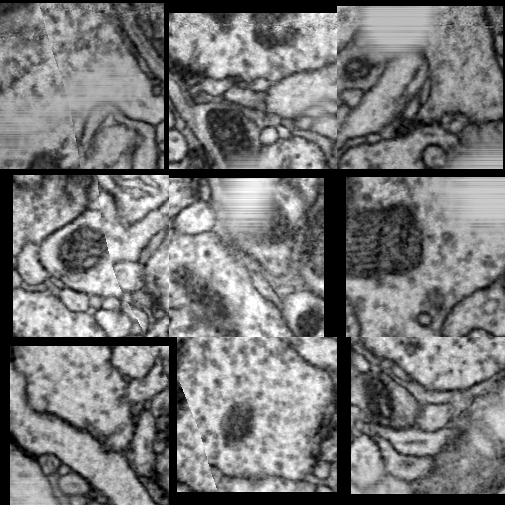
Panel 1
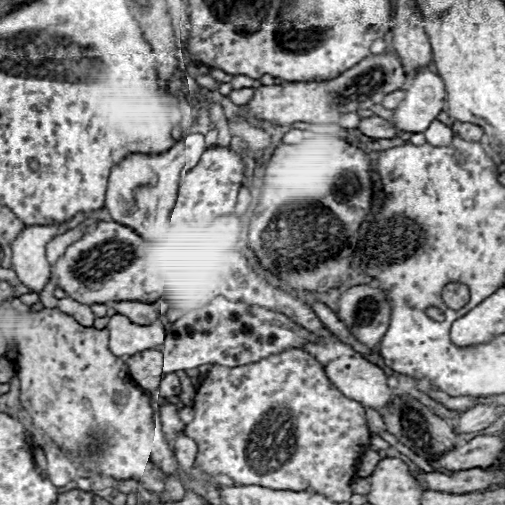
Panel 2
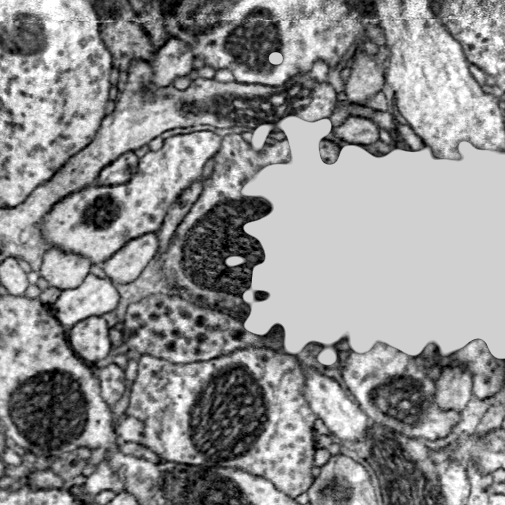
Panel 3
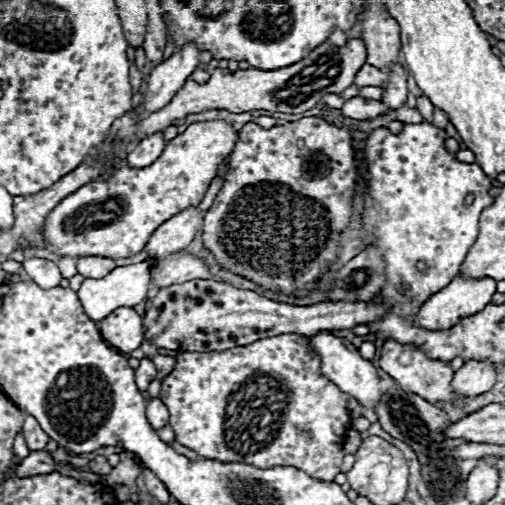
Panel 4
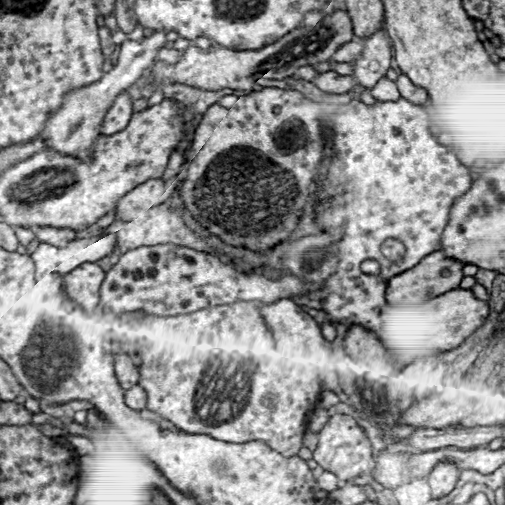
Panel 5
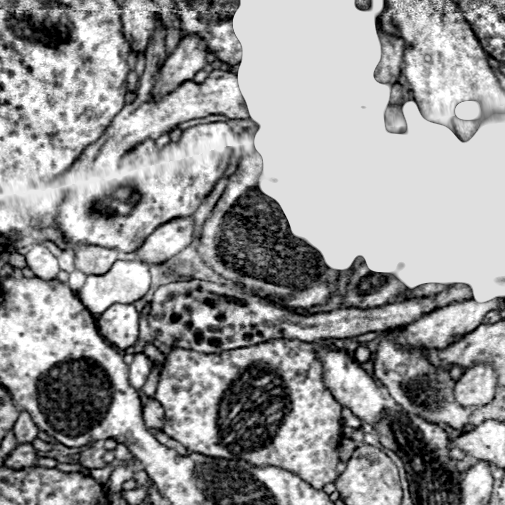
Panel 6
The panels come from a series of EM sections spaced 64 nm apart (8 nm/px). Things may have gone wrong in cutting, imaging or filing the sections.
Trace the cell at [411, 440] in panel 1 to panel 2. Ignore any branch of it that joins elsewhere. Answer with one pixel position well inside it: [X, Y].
[483, 451]

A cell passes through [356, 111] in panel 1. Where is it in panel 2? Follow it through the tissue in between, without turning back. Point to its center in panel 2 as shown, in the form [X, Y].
[424, 102]

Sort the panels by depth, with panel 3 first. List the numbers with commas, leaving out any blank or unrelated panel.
3, 6, 4, 5, 2, 1

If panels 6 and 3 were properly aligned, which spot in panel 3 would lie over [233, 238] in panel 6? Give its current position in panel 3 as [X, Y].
[205, 249]

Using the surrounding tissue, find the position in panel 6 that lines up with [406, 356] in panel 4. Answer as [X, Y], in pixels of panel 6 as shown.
[403, 367]

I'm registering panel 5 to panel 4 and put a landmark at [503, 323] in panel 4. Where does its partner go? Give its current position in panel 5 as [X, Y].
[465, 309]

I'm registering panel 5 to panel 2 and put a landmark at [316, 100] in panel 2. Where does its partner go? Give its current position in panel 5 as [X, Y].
[251, 64]

